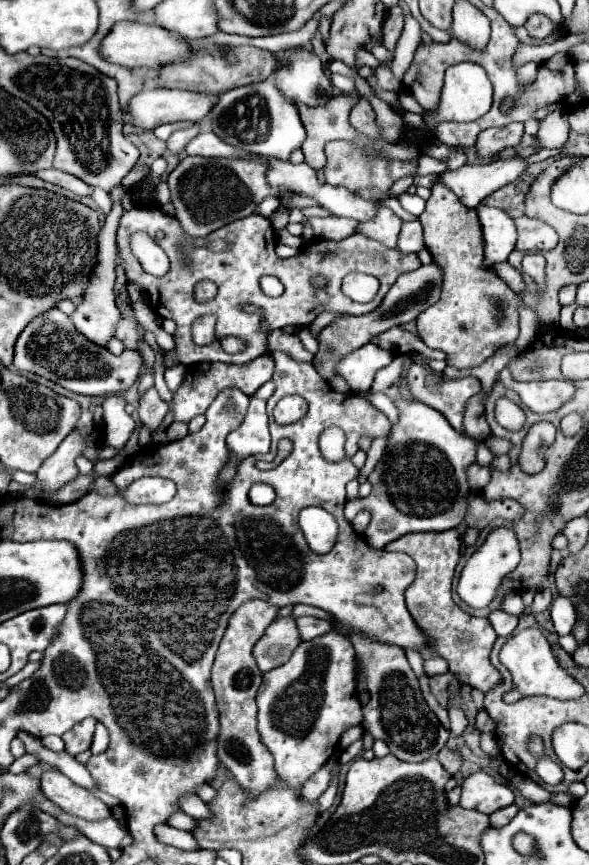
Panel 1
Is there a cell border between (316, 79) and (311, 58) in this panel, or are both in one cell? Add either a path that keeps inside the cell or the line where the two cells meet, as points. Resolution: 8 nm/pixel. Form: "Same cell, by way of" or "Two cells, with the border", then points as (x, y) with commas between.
Same cell, by way of (313, 69)

